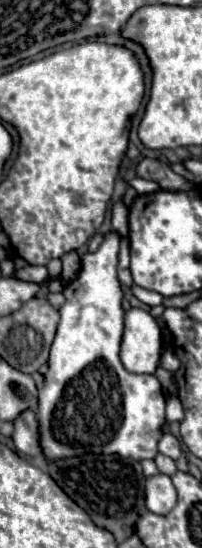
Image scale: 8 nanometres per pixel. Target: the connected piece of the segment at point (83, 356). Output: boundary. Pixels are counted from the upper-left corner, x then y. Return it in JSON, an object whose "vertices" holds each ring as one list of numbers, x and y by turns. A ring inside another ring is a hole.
{"vertices":[[108,233,104,243,94,251,86,251,80,261,80,271,74,281,64,289,66,303,60,307,60,323,56,339,50,349,48,373,44,387,40,389,40,445,48,459,76,457,94,449,94,453,116,453,130,459,154,459,158,453,158,439,162,437,166,399,162,387,154,375,136,375,124,369,120,361,120,341,124,327,122,309,122,289,116,275,118,263,118,243,116,233]]}

